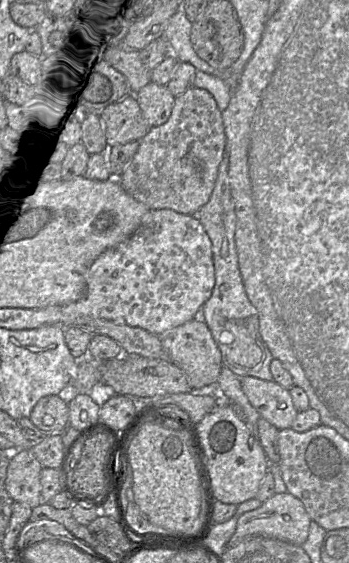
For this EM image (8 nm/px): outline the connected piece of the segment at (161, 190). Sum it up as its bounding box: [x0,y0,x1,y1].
[115,87,225,215]

